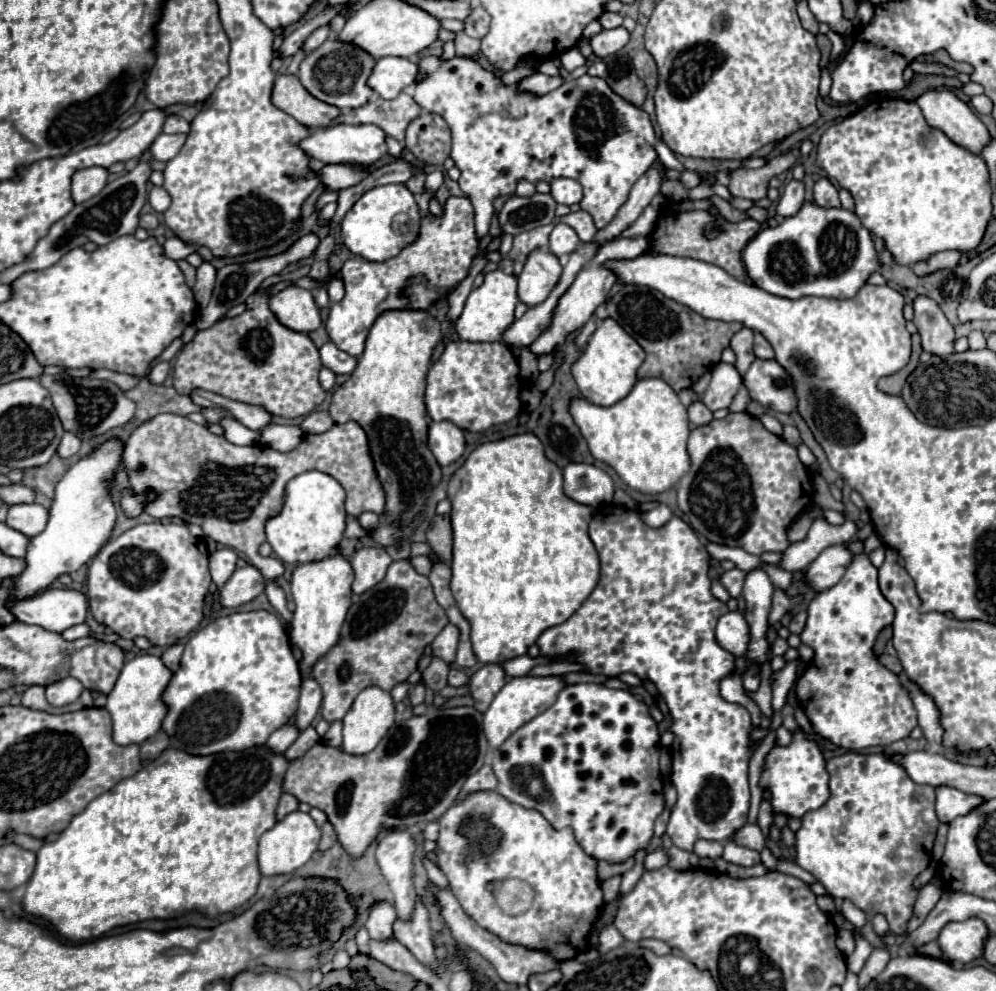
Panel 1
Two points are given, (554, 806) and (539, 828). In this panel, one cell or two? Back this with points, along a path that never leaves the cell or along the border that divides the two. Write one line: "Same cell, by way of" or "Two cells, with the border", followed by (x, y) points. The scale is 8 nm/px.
Two cells, with the border (510, 801), (525, 807), (525, 809), (538, 811), (551, 824), (553, 829), (571, 828), (574, 840), (577, 840), (578, 843)

